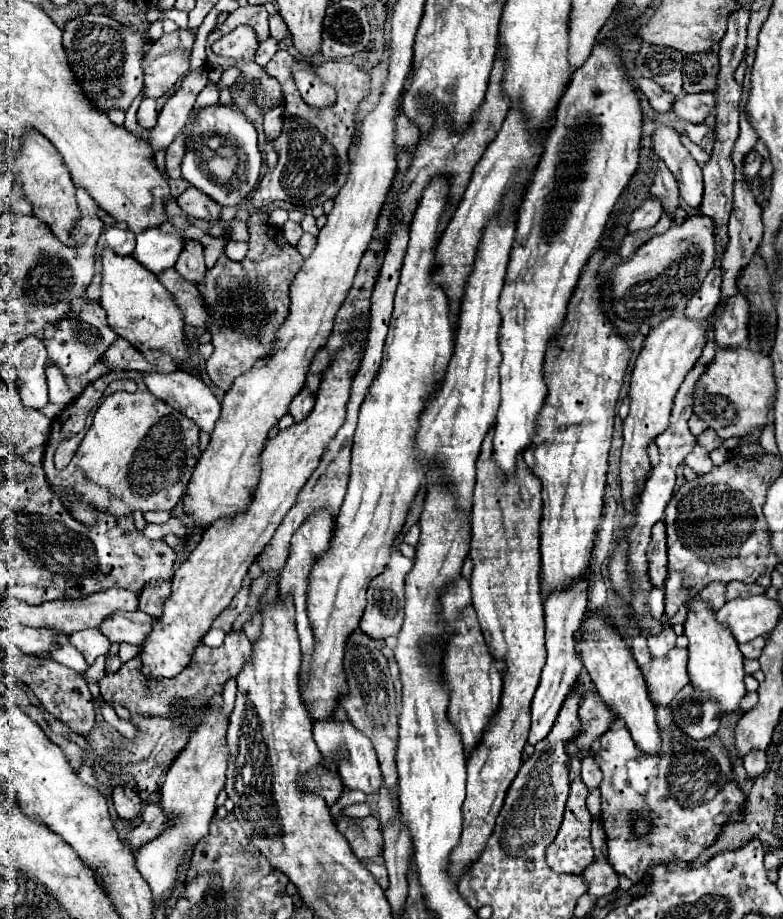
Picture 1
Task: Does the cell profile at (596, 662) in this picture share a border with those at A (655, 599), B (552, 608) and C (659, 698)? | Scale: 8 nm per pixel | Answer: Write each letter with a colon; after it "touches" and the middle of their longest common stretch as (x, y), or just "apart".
A: apart
B: touches (576, 643)
C: touches (647, 688)

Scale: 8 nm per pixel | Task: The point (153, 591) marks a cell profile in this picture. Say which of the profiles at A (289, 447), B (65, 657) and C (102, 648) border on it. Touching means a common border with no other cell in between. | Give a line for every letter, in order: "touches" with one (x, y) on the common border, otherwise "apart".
A: touches (165, 600)
B: apart
C: apart

